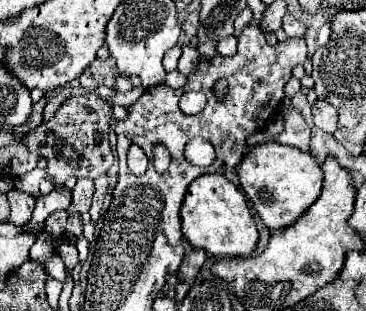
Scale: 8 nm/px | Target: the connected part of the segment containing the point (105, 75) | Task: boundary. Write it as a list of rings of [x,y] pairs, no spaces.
[[[108,57],[108,59],[96,59],[92,65],[90,65],[90,71],[94,75],[94,79],[100,83],[100,85],[106,85],[110,89],[114,89],[114,83],[116,79],[120,77],[118,73],[118,67],[114,65],[114,59]]]

